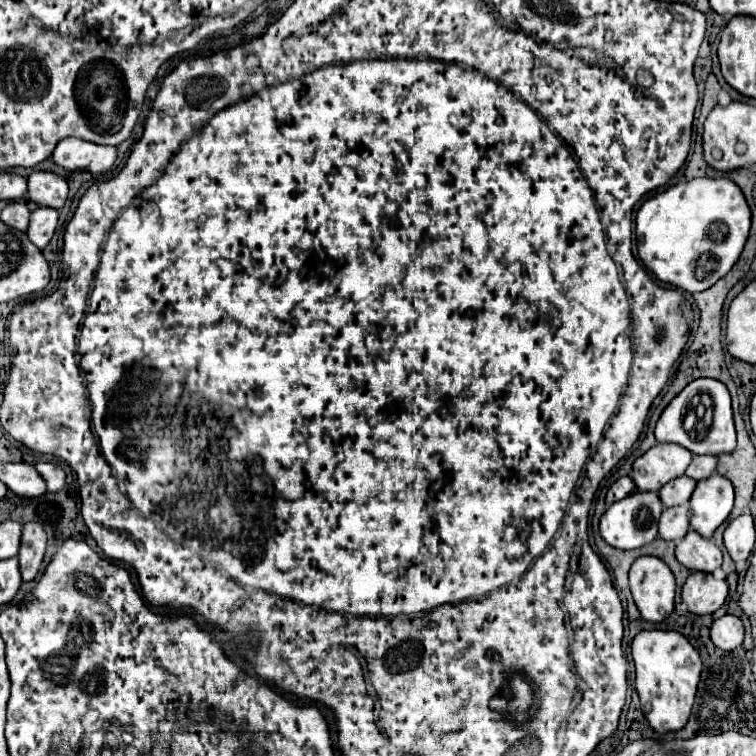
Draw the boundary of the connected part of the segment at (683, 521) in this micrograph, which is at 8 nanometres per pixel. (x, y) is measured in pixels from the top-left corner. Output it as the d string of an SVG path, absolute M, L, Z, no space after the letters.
M673 506L663 508L659 520L659 538L663 540L679 540L689 532L689 510L687 506Z

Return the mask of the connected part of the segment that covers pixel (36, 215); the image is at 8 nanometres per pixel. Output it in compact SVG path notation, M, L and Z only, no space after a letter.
M37 208L31 214L31 222L29 222L29 240L43 250L47 246L47 242L51 240L55 228L57 228L57 210L53 208Z

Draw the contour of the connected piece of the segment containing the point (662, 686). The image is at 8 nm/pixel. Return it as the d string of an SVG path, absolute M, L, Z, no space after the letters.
M643 630L631 644L631 656L637 672L635 688L649 726L659 734L681 730L689 720L701 678L701 658L697 650L679 632Z

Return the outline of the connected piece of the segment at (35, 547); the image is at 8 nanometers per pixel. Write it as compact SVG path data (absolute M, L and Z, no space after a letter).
M35 522L23 524L21 548L17 554L23 582L29 582L37 576L39 566L41 566L43 556L45 556L45 546L47 546L47 534L41 528L41 524L35 524Z

